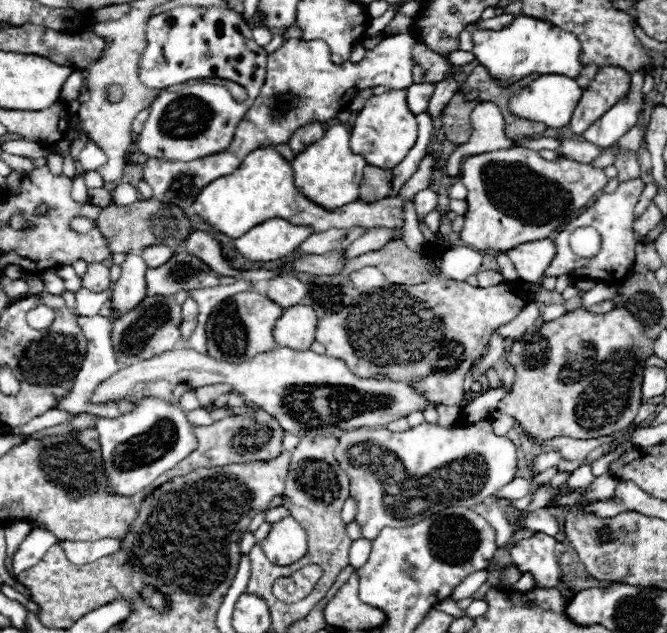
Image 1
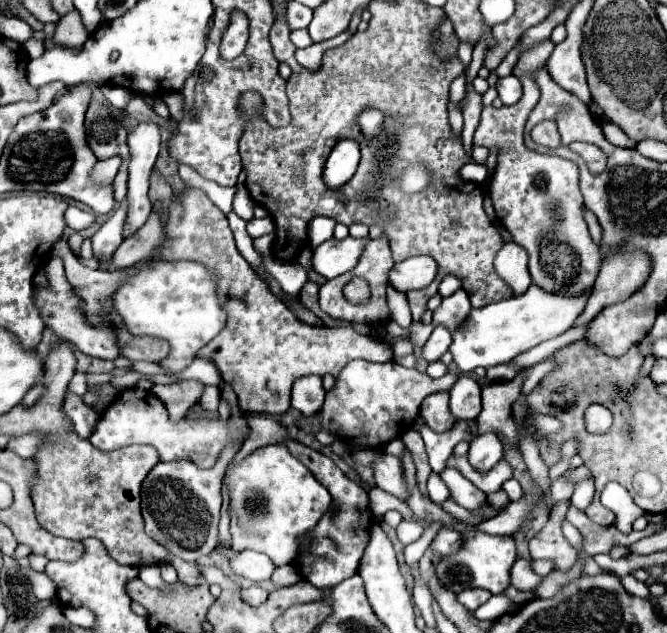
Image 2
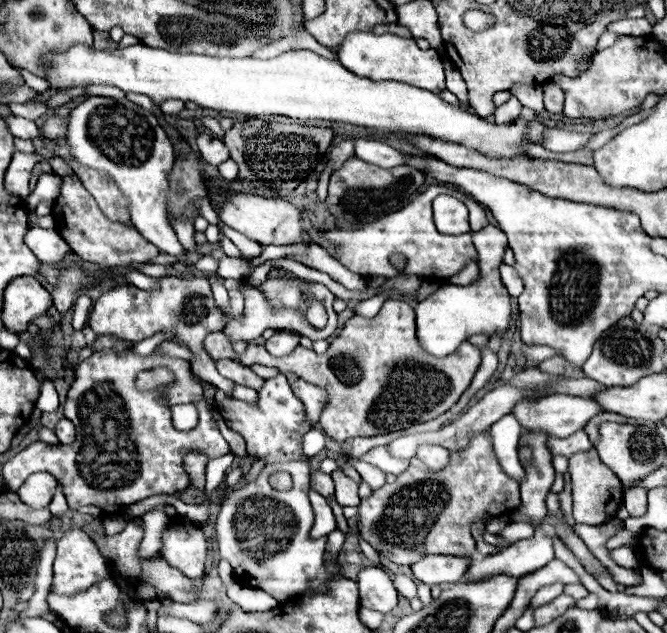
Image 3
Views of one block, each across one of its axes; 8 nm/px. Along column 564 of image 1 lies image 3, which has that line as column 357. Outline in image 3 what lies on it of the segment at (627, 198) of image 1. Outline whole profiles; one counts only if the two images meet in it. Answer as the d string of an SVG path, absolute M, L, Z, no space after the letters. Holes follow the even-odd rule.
M436 184L436 186L430 186L426 192L422 192L420 196L416 196L402 210L386 214L386 216L378 218L376 222L364 224L362 228L352 228L352 226L326 228L326 238L328 238L328 242L334 242L338 246L338 250L330 252L330 256L336 258L338 262L342 262L350 272L356 272L360 276L384 276L384 278L398 276L398 270L390 264L390 258L392 258L392 254L402 254L408 262L404 266L404 274L444 280L444 278L454 276L456 272L460 272L468 260L476 258L476 250L472 246L472 232L478 232L486 224L488 224L486 212L482 210L482 206L478 202L474 202L470 196L466 196L454 188ZM440 194L450 194L466 204L466 208L470 210L470 232L450 236L450 234L440 234L436 230L434 220L432 220L432 202Z

